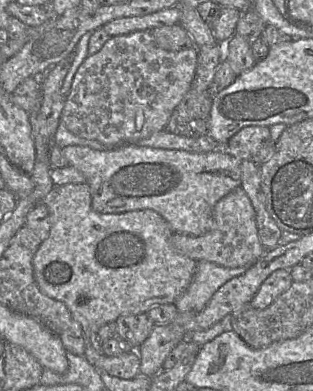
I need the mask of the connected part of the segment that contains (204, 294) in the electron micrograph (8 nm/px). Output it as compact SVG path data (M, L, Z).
M198 261L191 284L175 302L179 313L200 312L221 286L232 278L244 274L251 266L228 268L210 261Z

